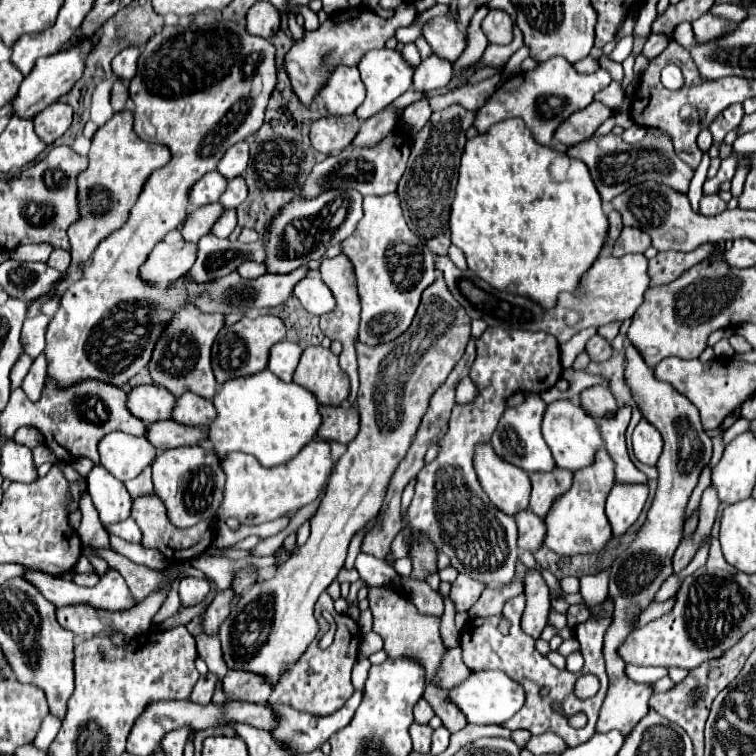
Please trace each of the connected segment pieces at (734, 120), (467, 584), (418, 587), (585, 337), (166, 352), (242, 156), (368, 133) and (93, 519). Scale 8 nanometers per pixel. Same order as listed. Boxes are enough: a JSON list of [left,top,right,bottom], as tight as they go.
[[709,103,745,145],[449,575,485,613],[403,577,443,617],[561,327,597,369],[149,305,223,399],[217,141,249,179],[353,109,399,147],[77,491,111,549]]

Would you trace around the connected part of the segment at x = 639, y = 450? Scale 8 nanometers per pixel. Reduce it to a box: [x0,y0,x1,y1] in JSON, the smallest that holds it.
[631,419,663,465]

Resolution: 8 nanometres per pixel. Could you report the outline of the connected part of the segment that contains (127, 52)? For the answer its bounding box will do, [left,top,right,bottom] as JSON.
[113,47,141,81]

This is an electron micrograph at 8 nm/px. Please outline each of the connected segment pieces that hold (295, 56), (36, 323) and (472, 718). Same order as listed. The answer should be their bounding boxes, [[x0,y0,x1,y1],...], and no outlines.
[[283,3,417,105],[21,315,51,359],[451,671,525,723]]

